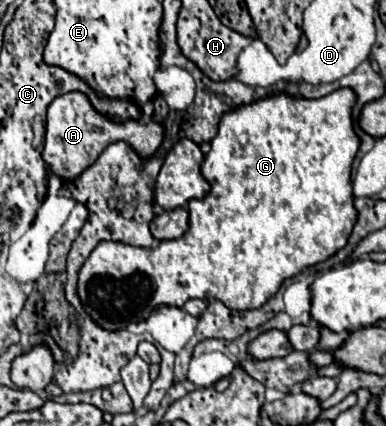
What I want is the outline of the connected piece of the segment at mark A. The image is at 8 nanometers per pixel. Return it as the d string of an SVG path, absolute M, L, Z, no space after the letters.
M68 92L58 96L50 106L48 106L48 116L46 116L46 144L44 144L44 160L50 164L52 172L58 174L64 182L74 180L84 168L96 162L100 152L118 140L124 140L142 158L148 158L156 152L156 148L162 144L164 138L164 126L156 120L150 120L148 124L142 124L140 120L122 120L114 122L112 118L100 114L86 94L82 92Z

